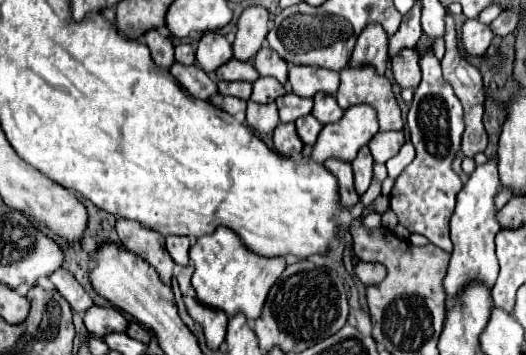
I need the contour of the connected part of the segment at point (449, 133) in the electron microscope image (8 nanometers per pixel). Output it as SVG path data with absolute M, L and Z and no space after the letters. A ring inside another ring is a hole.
M433 51L427 53L419 61L419 65L423 79L415 89L415 97L407 115L409 135L417 155L411 165L407 165L405 171L395 179L391 191L391 209L395 211L399 223L411 233L425 235L433 245L451 253L449 219L455 209L457 193L463 187L459 175L451 169L451 163L459 153L459 143L463 135L463 109L451 85L445 83L439 59L433 55Z

